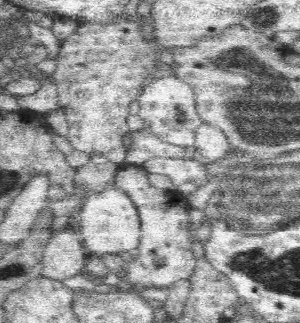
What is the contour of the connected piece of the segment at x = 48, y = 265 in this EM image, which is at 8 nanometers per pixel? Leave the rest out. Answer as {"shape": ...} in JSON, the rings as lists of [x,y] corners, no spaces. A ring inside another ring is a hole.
{"shape":[[[67,224],[62,232],[48,239],[44,247],[41,276],[63,282],[85,272],[86,255],[82,247],[81,234],[74,232]]]}

